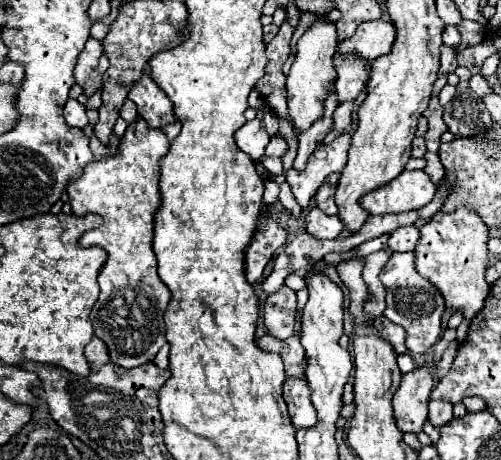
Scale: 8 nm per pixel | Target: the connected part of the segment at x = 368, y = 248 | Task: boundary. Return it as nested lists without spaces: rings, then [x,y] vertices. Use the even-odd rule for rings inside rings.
[[[384,233],[384,235],[380,235],[380,237],[376,237],[376,239],[372,239],[372,241],[366,241],[366,243],[362,243],[358,251],[352,251],[352,255],[366,257],[366,255],[370,255],[370,253],[374,253],[374,251],[380,251],[380,249],[384,249],[384,247],[386,247],[386,243],[388,243],[388,233]]]

